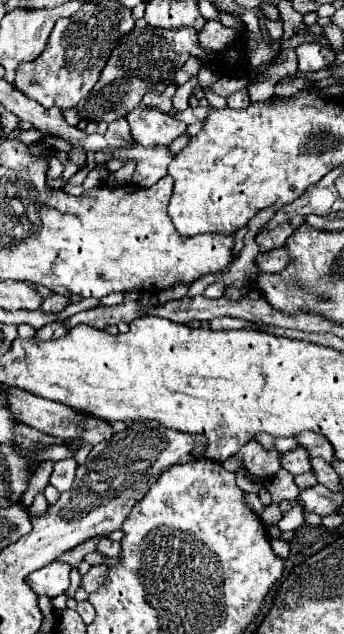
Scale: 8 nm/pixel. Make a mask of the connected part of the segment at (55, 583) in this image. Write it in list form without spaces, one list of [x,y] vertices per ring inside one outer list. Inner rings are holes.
[[[52,561],[50,565],[30,573],[26,577],[26,583],[38,597],[42,597],[42,595],[56,597],[56,595],[66,593],[66,589],[70,587],[70,571],[72,571],[72,567],[68,563]]]

